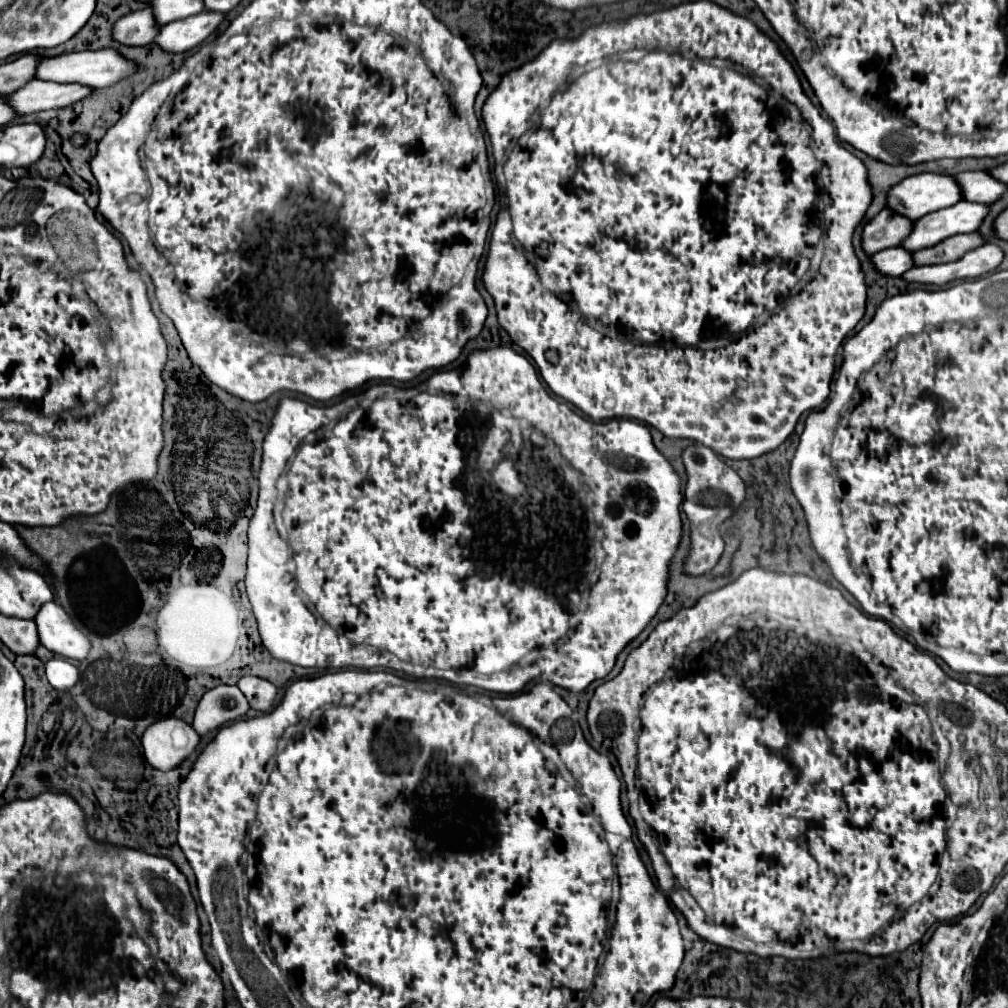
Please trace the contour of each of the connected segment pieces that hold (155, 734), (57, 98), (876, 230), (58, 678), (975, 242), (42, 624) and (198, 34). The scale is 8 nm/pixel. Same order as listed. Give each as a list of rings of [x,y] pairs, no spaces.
[[[168,717],[150,725],[142,737],[146,761],[160,771],[176,769],[200,743],[200,735],[182,719]]]
[[[30,81],[26,87],[6,95],[6,103],[14,107],[18,115],[28,115],[28,113],[38,113],[44,109],[62,109],[66,105],[74,105],[82,101],[82,97],[88,97],[94,89],[86,89],[86,85],[62,85],[62,83],[52,83],[52,81]]]
[[[882,209],[862,231],[862,247],[868,255],[874,255],[886,247],[898,247],[914,229],[914,221],[894,213],[892,209]]]
[[[52,659],[46,663],[46,677],[58,691],[70,691],[80,681],[80,671],[66,659]]]
[[[966,233],[966,235],[954,235],[948,237],[946,241],[926,247],[914,253],[914,263],[916,265],[934,265],[934,263],[950,263],[958,261],[964,253],[984,245],[984,237],[980,233]]]
[[[44,603],[36,615],[40,643],[56,655],[84,661],[90,653],[90,639],[76,629],[72,617],[58,603]]]
[[[198,13],[180,21],[172,21],[160,29],[160,35],[154,43],[158,43],[164,51],[190,51],[200,45],[206,37],[210,37],[220,23],[224,21],[224,13]]]

